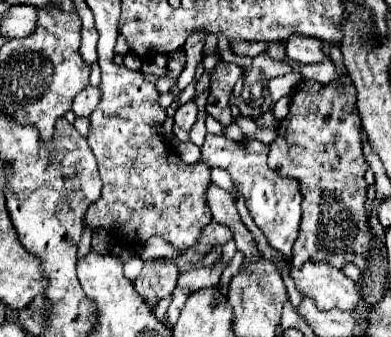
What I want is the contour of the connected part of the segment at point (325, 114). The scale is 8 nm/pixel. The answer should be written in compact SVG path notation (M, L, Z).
M350 76L330 84L314 80L300 80L296 84L290 112L278 124L278 136L270 144L268 166L282 176L298 178L304 196L300 234L290 260L294 268L308 260L342 268L352 262L356 254L366 258L372 242L366 224L364 172L368 162L362 152L362 122Z

